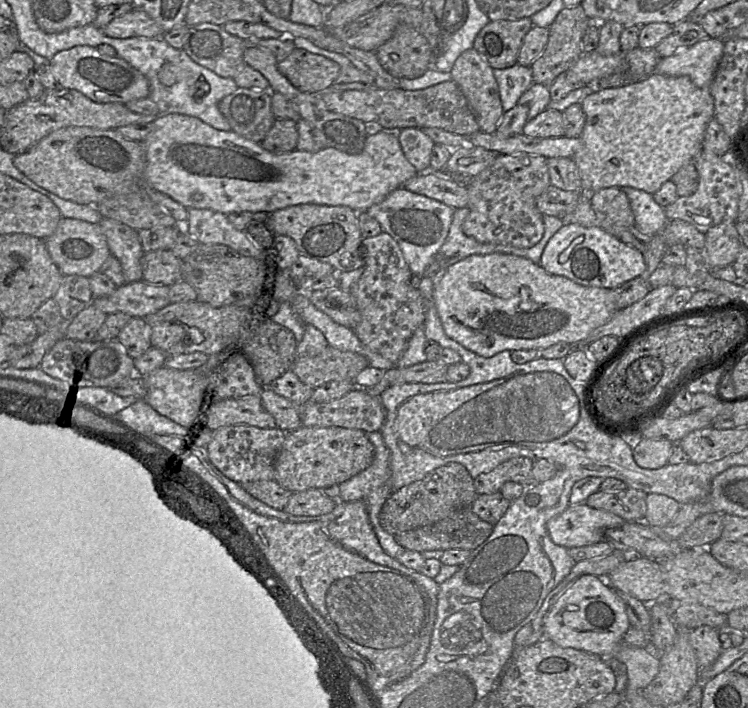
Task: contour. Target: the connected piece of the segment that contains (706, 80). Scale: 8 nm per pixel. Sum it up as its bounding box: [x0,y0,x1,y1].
[653,38,726,88]

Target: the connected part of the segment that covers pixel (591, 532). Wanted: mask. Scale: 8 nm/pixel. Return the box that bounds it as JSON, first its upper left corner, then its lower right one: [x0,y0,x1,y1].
[547,503,626,549]

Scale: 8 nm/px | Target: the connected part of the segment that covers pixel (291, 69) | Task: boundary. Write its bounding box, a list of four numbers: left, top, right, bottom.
[278,49,343,94]

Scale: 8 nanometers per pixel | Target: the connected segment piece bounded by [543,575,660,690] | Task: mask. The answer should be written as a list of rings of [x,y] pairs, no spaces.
[[[582,575],[571,583],[557,599],[544,622],[544,637],[562,648],[585,651],[607,661],[618,660],[627,668],[627,686],[643,690],[659,671],[659,655],[648,648],[629,646],[623,637],[630,628],[625,608],[603,578]]]

